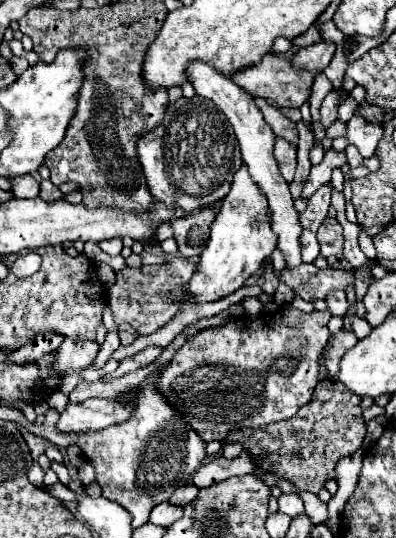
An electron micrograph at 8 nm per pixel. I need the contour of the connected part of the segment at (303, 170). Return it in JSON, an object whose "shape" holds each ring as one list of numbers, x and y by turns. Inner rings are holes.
{"shape":[[302,120,296,122,296,128,298,128,298,168,296,168,296,176,294,176,294,182,290,184,290,192,292,192,292,198,296,200,300,196,300,190,310,174,310,148,314,146,314,128,312,124,304,124]]}

